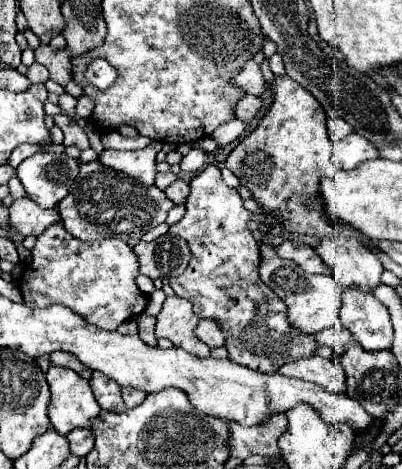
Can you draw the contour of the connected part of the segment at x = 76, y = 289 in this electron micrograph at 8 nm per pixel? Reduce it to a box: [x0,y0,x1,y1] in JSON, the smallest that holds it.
[18,223,146,331]

